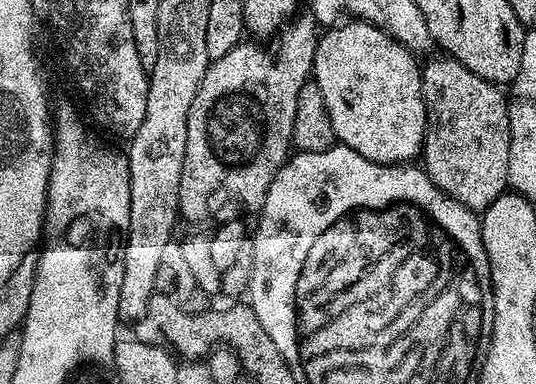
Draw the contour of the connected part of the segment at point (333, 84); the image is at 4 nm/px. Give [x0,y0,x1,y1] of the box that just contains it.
[312,19,428,166]

